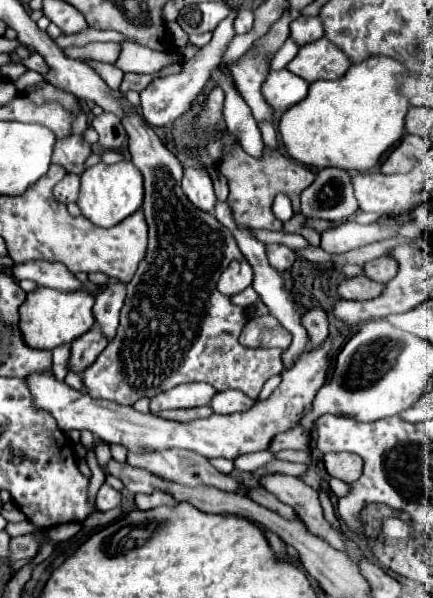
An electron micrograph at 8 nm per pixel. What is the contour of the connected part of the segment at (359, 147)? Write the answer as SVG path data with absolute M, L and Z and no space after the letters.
M377 55L352 64L338 80L312 82L308 96L280 118L278 130L288 154L316 168L338 166L360 172L374 168L380 156L404 136L404 118L410 110L410 100L400 92L400 76L416 78L400 62Z

